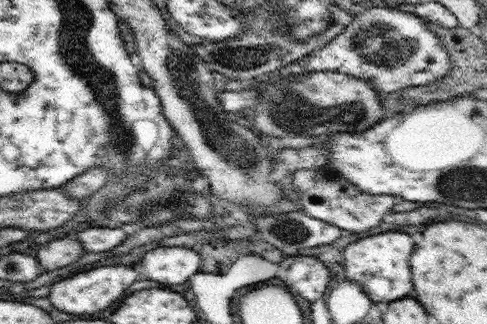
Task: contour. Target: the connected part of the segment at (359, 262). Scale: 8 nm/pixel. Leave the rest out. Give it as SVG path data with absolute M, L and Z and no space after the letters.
M384 232L362 238L358 242L348 244L343 250L346 261L345 275L348 280L358 282L362 286L372 303L400 300L414 288L410 262L408 262L412 250L414 242L404 232Z

